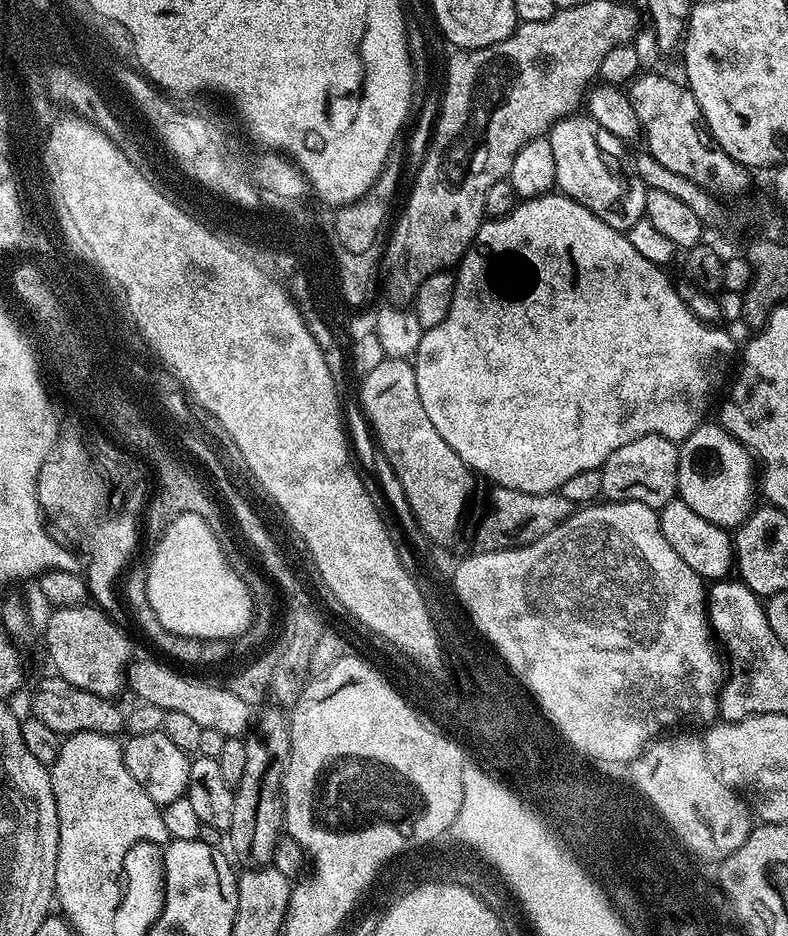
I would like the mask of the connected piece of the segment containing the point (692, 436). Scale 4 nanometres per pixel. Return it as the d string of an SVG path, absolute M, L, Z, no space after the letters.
M705 422L698 425L679 445L680 461L678 462L678 486L676 491L679 499L695 510L706 522L714 522L714 526L735 530L744 523L746 517L754 511L752 504L752 488L754 492L754 460L747 448L721 428L719 423Z

